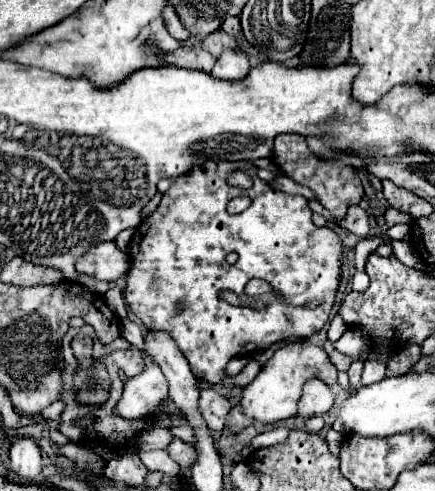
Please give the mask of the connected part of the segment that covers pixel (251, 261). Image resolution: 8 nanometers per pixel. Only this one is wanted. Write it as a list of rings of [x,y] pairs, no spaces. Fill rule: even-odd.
[[[208,160],[200,166],[190,168],[186,174],[176,176],[168,192],[162,196],[160,206],[136,228],[130,242],[132,268],[126,274],[126,300],[130,308],[134,308],[134,314],[144,322],[146,328],[168,332],[180,346],[186,360],[190,362],[192,374],[212,384],[222,382],[226,374],[226,364],[236,356],[242,354],[250,356],[290,336],[308,338],[314,332],[318,332],[330,318],[330,310],[334,306],[342,276],[340,236],[328,226],[324,228],[314,226],[312,210],[304,196],[290,196],[286,192],[270,188],[256,176],[254,170],[256,166],[248,160],[240,162]],[[234,170],[246,170],[252,176],[254,186],[248,190],[228,186],[226,178]],[[236,196],[248,196],[252,204],[242,214],[230,216],[226,212],[226,204]],[[230,252],[238,254],[238,260],[234,264],[226,260]],[[252,278],[266,280],[272,286],[272,290],[278,292],[258,296],[258,300],[264,300],[268,304],[264,310],[252,310],[248,306],[236,308],[220,298],[220,292],[228,290],[248,302],[244,286]],[[316,298],[322,298],[322,304],[318,308],[310,308],[310,302]],[[178,302],[184,304],[182,312],[176,312]]]

